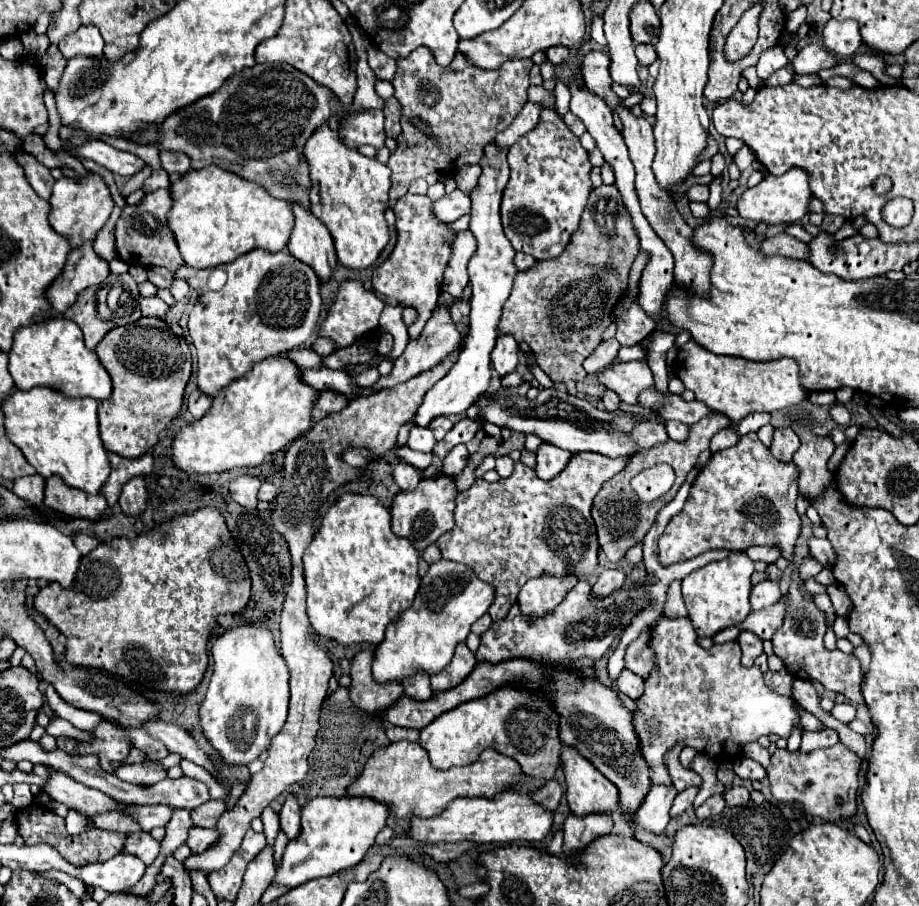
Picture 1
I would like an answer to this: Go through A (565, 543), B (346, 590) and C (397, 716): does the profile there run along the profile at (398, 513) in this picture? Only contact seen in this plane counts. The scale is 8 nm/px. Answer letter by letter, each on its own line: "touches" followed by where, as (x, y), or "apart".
A: touches (453, 519)
B: touches (401, 536)
C: apart

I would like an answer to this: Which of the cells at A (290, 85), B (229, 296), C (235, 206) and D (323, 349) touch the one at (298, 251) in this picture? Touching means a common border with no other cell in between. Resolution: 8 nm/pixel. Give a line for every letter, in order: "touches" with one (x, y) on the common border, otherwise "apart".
A: touches (302, 207)
B: touches (305, 264)
C: touches (292, 228)
D: apart

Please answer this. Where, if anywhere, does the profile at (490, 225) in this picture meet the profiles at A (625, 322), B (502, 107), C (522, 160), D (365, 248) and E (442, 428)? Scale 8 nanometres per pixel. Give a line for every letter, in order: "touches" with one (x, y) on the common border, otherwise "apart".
A: apart
B: touches (483, 151)
C: touches (500, 205)
D: apart
E: touches (439, 416)

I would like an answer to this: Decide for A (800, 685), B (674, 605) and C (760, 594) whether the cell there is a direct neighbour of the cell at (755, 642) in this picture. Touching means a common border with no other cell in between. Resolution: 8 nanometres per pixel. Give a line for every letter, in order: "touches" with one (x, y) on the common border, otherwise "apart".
A: apart
B: apart
C: apart

